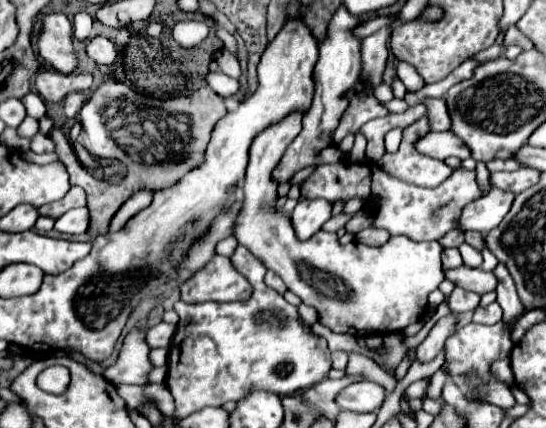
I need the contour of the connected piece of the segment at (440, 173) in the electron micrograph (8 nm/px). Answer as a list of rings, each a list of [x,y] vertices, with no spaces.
[[[426,118],[408,126],[404,130],[400,150],[394,154],[386,153],[377,162],[377,165],[379,164],[386,173],[394,178],[402,178],[404,182],[410,182],[410,184],[416,184],[422,188],[434,188],[434,186],[442,184],[446,178],[450,178],[454,168],[450,168],[442,160],[422,156],[412,148],[414,140],[424,136],[426,132],[428,132]]]

